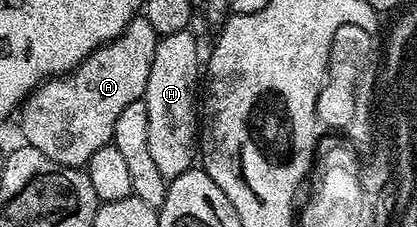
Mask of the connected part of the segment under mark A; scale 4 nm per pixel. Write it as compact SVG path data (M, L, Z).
M144 16L131 18L128 26L124 29L123 34L119 34L114 40L110 40L105 46L100 46L94 52L90 52L90 56L86 56L81 60L80 65L75 70L71 70L68 74L61 74L58 78L49 78L47 82L41 82L27 98L24 99L19 107L20 114L20 134L25 143L34 148L38 148L38 152L42 152L42 156L50 156L50 160L54 160L63 166L75 166L77 168L87 167L90 156L94 156L94 152L98 152L98 148L109 145L114 136L114 124L118 124L118 116L130 104L141 101L146 92L146 80L150 80L150 64L154 64L154 48L158 37L154 28L150 26L150 22Z

